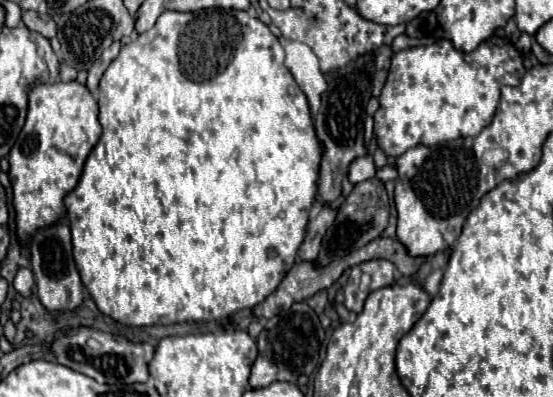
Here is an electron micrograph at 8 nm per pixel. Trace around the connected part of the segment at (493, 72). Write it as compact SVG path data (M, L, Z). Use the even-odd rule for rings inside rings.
M491 38L479 44L473 52L459 52L449 40L441 40L431 46L417 46L401 50L393 56L387 82L379 96L379 110L373 116L375 122L375 140L385 156L399 158L409 148L419 144L433 146L445 140L455 140L463 136L477 136L495 114L499 104L501 86L517 86L525 74L523 58L511 42Z

